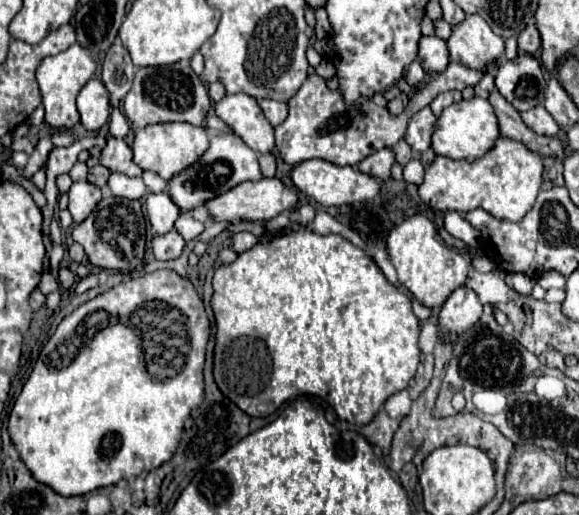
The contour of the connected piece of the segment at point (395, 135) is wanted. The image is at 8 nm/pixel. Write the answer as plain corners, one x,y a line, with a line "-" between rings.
449,62
449,66
441,74
433,76
429,82
421,84
415,90
407,108
399,116
389,114
387,108
381,108
367,98
361,98
359,108
355,108
343,100
343,94
339,88
331,90
327,86
327,78
313,74
289,98
287,102
289,116
283,124
275,126
275,148
281,160
287,162
289,166
297,166
299,162
305,162
311,158
327,160
337,166
357,166
369,154
381,148
391,148
397,140
401,140
405,136
409,118
415,112
419,112
423,106
429,106
431,100
439,92
463,90
465,86
475,86
485,72
491,74
495,72
495,68
497,68
497,62
489,62
485,70
471,70
469,66
463,66
459,62

